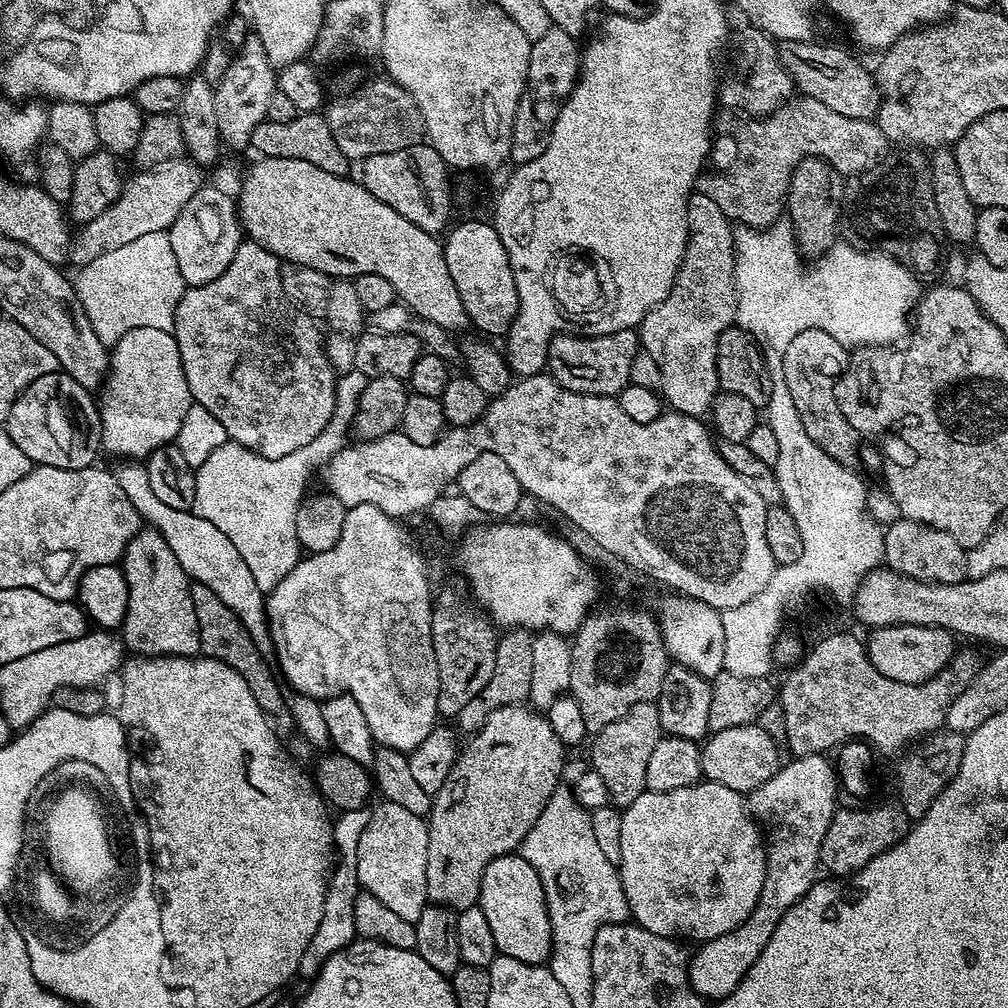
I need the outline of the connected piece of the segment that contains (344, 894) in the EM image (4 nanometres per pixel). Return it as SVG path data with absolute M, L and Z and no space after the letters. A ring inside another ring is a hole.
M367 807L355 808L354 810L346 810L340 812L335 817L332 826L332 842L334 852L338 859L335 861L332 874L328 878L328 889L326 890L326 902L322 906L322 922L318 922L318 930L314 930L314 938L310 938L310 946L306 946L306 954L300 963L299 975L305 976L305 981L311 982L316 979L321 966L332 957L335 952L342 950L347 944L351 944L357 939L356 927L354 926L354 902L356 897L360 895L362 889L358 882L358 841L362 839L362 830L366 830L366 822L370 822L370 811Z

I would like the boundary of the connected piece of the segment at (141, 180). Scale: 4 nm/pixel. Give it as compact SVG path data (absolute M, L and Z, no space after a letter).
M183 155L167 160L157 168L145 168L137 171L136 177L129 179L118 194L118 198L109 208L102 210L98 218L79 229L80 233L70 240L70 260L76 266L94 262L94 258L102 258L102 254L110 254L110 250L118 250L118 246L126 246L126 242L135 242L145 234L167 232L168 227L182 214L182 206L194 198L194 194L202 186L201 169Z

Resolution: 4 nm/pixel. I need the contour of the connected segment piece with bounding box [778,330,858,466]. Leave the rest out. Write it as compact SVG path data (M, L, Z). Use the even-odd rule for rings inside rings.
M802 330L790 346L786 346L786 354L781 356L778 365L782 367L785 374L787 389L801 415L802 423L806 428L814 444L829 456L836 459L842 465L851 465L852 459L858 456L858 434L850 422L838 410L836 401L836 381L848 368L850 363L849 349L844 348L826 330Z

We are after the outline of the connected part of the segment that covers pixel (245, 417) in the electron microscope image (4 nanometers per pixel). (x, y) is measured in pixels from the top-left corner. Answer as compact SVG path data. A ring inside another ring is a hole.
M241 239L230 266L214 282L185 287L171 327L193 401L206 406L226 426L229 441L266 458L282 458L293 450L307 449L326 430L334 414L338 379L324 353L321 325L290 303L282 290L281 263L270 250Z

